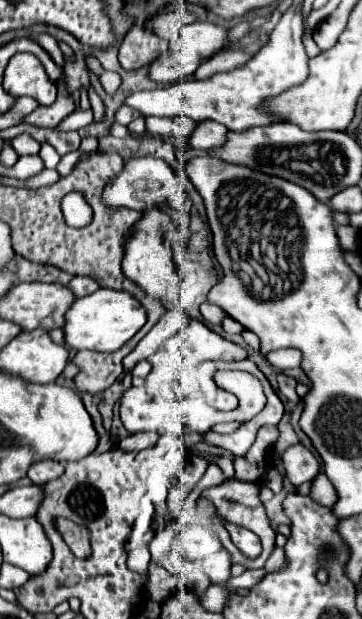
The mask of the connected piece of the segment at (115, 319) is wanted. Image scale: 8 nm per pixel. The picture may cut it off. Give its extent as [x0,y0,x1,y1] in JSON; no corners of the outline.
[64,289,146,351]

